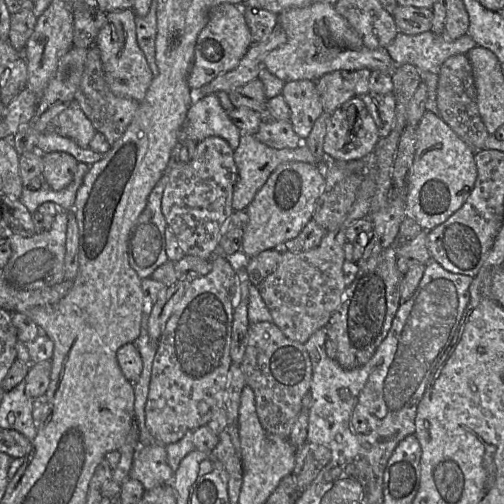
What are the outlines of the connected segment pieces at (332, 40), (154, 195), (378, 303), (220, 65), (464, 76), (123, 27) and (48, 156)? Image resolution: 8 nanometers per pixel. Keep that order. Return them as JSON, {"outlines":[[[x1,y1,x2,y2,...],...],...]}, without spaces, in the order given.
{"outlines":[[[317,2,303,8,290,8,278,14,278,26,287,36,286,42,272,50,265,58,265,68,287,81,316,81,333,71,368,69,391,74,398,65,385,48,368,49,348,22,337,13,334,5]],[[166,171,152,189,147,205,133,228,129,241,129,264,143,280,168,261,166,254,166,220,162,214,162,196,168,183]],[[406,216,392,245,366,261,359,260,354,281,346,287,337,310,325,326,326,336,336,347,336,361,346,370,366,364,385,339,401,304,403,274,397,268,397,251,414,239,423,228,411,216]],[[222,3,210,9,208,21,197,37,188,85,193,92,209,84,216,77,236,68,252,45,250,29,241,6]],[[456,54,445,60,438,73,436,102,439,117,474,152,485,149,489,133,481,120,472,73,472,67,465,54]],[[133,9,107,13,106,22,96,38,99,48,105,80,110,90,117,96,128,97,141,102,154,79,143,51,136,39,136,22]],[[50,152,42,154,42,160,42,176,50,189,60,191,73,181,78,162,71,154]]]}

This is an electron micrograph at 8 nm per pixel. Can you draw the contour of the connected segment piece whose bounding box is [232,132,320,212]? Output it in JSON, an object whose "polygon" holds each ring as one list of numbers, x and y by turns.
{"polygon":[[244,132,241,135,238,148,235,149,234,158,238,170,238,178,233,191,233,212,242,210,246,211,247,207,250,205,257,192,262,188,271,173,279,165,287,162,320,164,304,143,294,149,274,149,261,143,256,139,254,135]]}

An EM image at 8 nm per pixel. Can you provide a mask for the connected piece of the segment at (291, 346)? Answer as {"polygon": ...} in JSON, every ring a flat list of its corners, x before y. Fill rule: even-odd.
{"polygon":[[273,323,250,325,240,368,245,385,254,392,256,413,263,430,288,439,302,409,302,399,311,387,312,364,304,345,287,338]]}

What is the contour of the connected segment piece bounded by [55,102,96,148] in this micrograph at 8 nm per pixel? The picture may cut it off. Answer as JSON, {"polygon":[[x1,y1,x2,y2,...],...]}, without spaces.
{"polygon":[[73,102,55,119,62,136,73,140,81,148,88,148,96,130,80,106]]}

